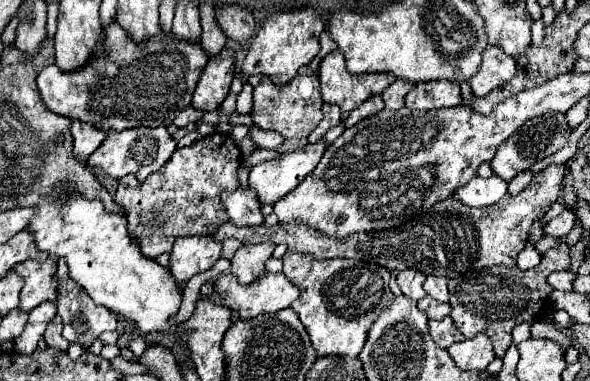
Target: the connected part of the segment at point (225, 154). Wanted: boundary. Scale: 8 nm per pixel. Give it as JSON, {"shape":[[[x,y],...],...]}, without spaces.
{"shape":[[[213,133],[189,147],[175,149],[171,161],[167,161],[163,169],[151,173],[145,181],[139,181],[135,175],[119,179],[115,203],[125,209],[129,235],[139,241],[143,257],[157,259],[159,255],[169,253],[177,237],[215,235],[219,225],[229,221],[219,193],[239,187],[239,165],[241,151],[237,143],[225,133]]]}

